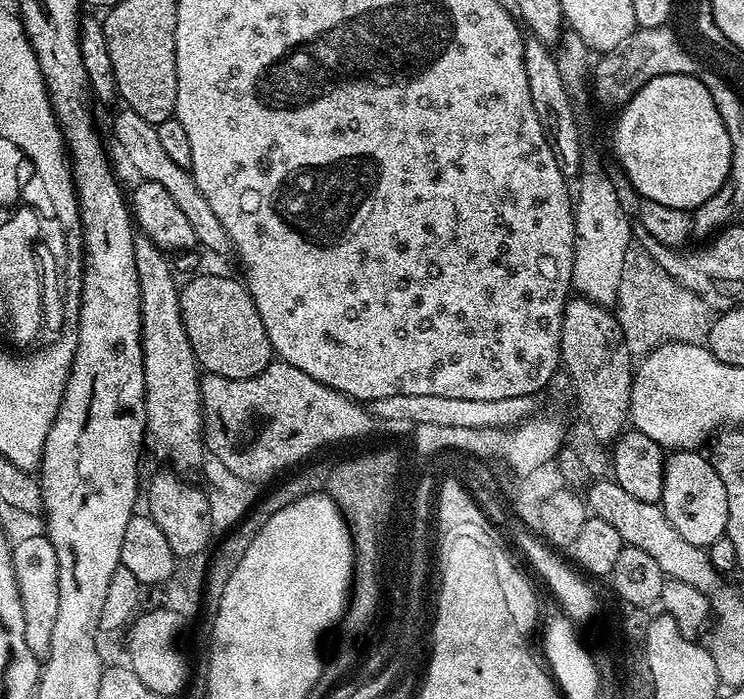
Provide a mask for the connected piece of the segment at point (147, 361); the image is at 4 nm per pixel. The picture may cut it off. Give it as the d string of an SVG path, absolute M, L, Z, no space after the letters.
M140 234L134 242L134 266L138 266L138 286L140 287L140 317L142 318L142 358L144 359L144 405L148 430L147 443L164 460L169 460L171 467L196 468L206 457L204 442L204 411L200 401L200 377L202 369L196 362L196 355L190 346L190 338L186 338L186 326L182 326L180 313L180 288L172 277L172 268L168 265L169 257L163 248Z

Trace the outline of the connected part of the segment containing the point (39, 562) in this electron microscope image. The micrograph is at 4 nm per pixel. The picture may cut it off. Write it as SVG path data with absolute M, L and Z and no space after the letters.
M44 534L18 542L12 548L12 565L26 618L26 646L37 658L47 657L50 634L54 634L54 622L58 619L58 558L54 546Z

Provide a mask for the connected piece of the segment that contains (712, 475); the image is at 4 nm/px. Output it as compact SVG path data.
M676 450L665 459L664 485L659 505L664 515L696 548L707 549L709 544L719 540L728 530L728 499L726 486L718 478L718 470L707 455L700 450Z

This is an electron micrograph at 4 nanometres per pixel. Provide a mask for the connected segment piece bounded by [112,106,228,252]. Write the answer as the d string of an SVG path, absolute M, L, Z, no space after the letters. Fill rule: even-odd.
M127 106L121 107L121 112L112 120L112 132L116 135L116 140L120 143L120 148L124 151L126 159L132 163L132 168L137 172L140 180L153 180L158 182L158 186L163 186L170 193L170 198L174 198L178 210L182 210L182 215L190 222L194 229L194 238L197 245L202 249L209 248L212 252L220 252L228 244L226 230L222 230L222 222L214 214L214 209L210 207L210 202L206 202L206 194L198 190L189 169L178 166L166 155L166 149L162 147L158 139L156 125L146 122L146 118L138 118L134 110Z

